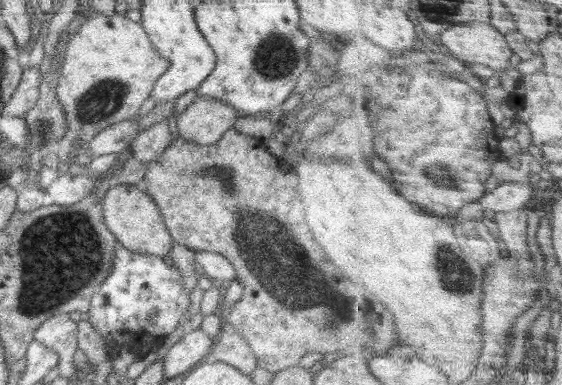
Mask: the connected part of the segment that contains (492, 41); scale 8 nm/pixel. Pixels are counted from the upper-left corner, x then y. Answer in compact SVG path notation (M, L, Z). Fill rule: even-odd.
M487 22L456 24L440 33L440 39L454 58L464 63L485 64L497 72L510 69L516 52L506 34Z

